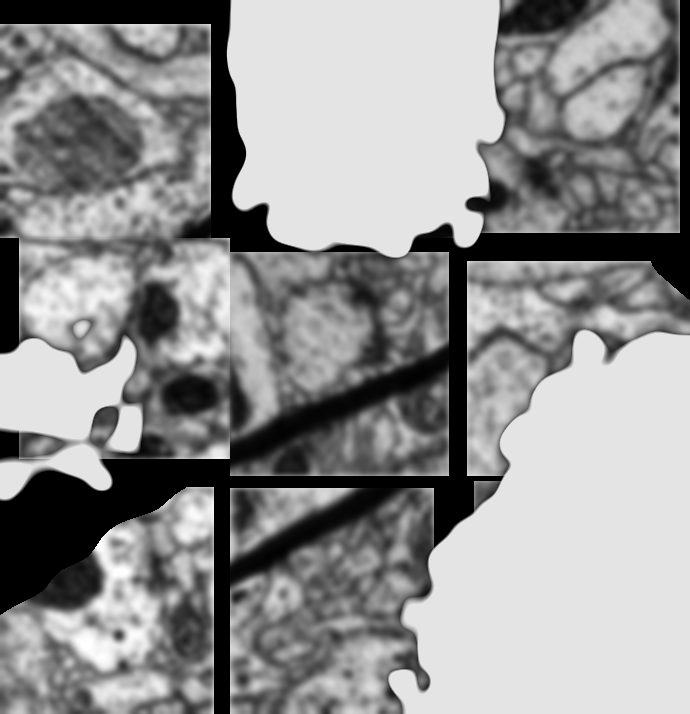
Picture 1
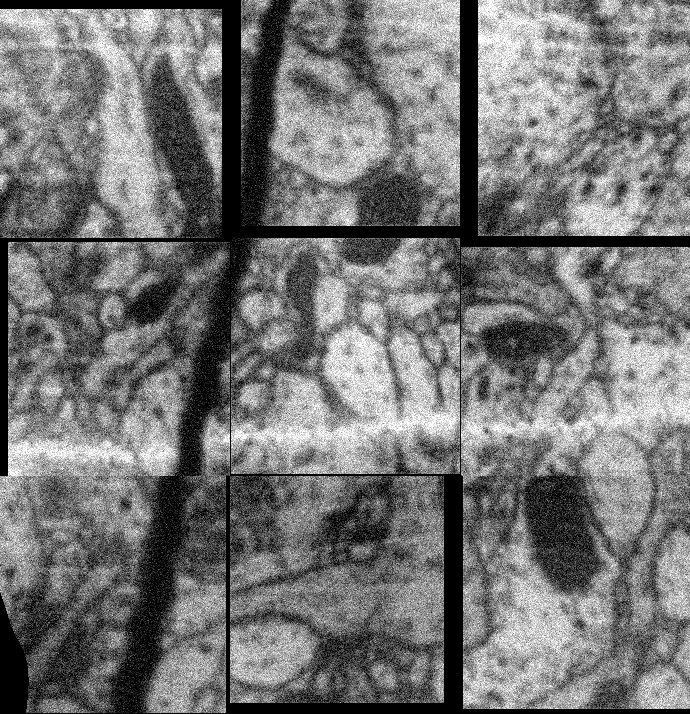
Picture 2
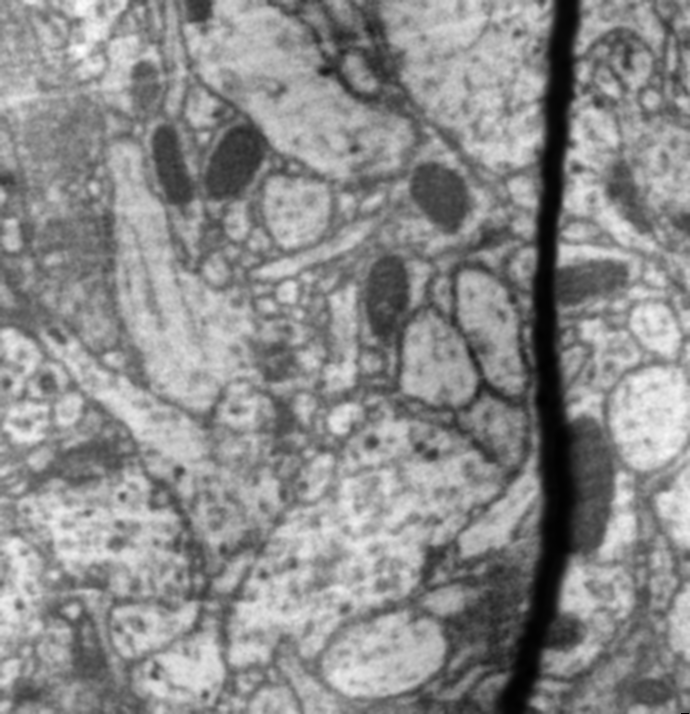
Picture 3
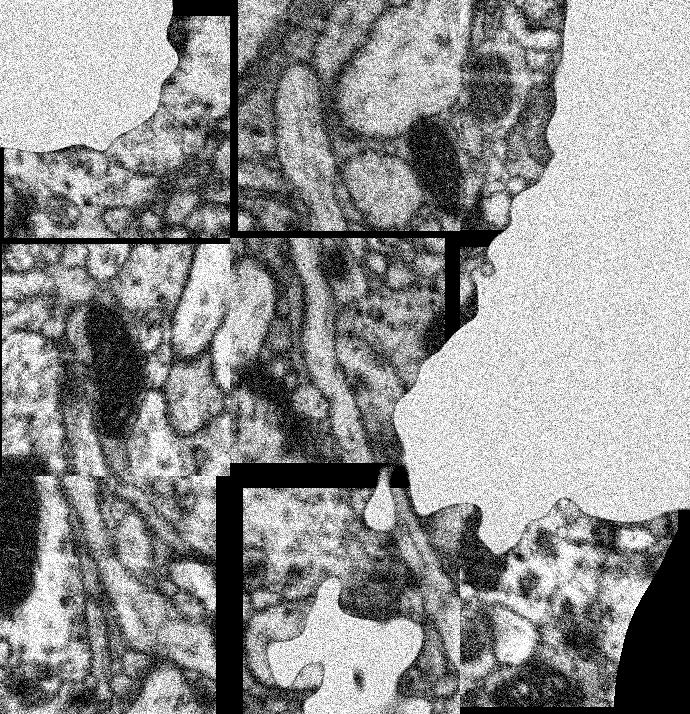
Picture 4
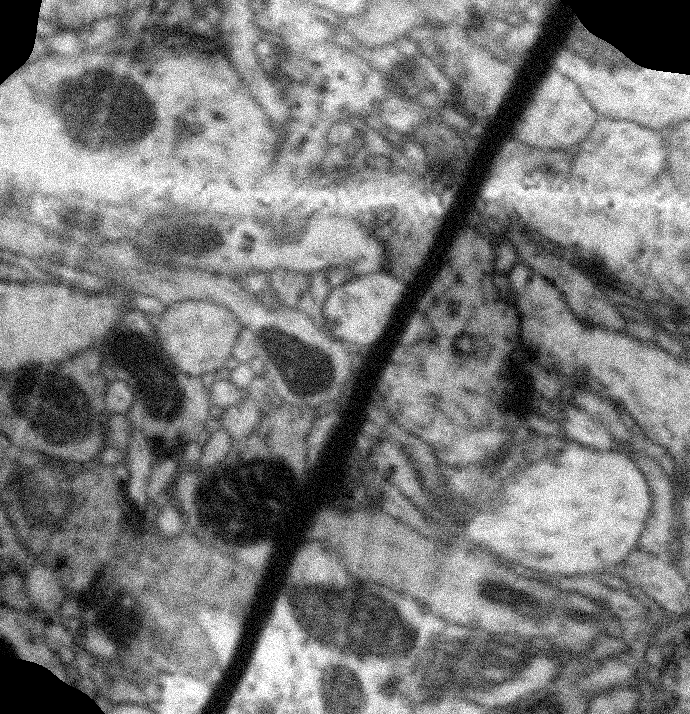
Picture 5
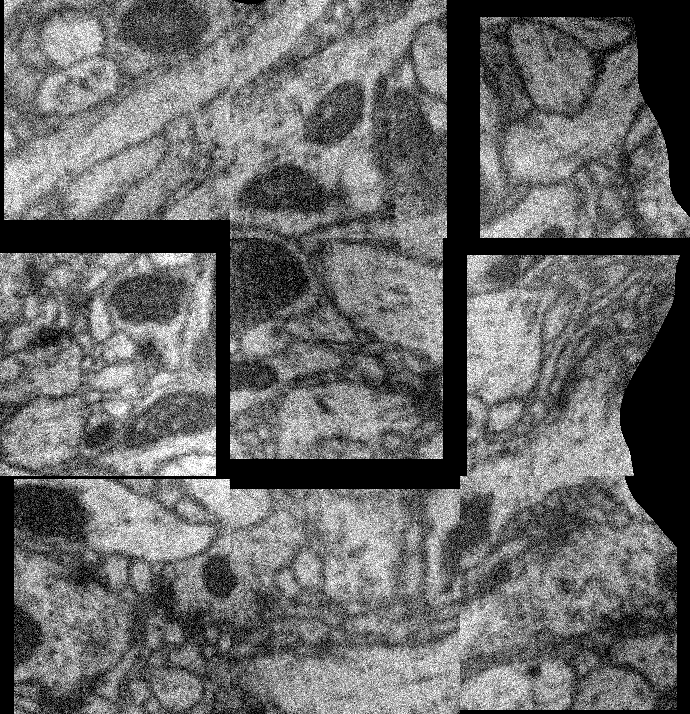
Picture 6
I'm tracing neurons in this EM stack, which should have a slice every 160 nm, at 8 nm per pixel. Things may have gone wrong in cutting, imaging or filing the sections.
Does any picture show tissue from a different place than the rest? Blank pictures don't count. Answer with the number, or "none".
none

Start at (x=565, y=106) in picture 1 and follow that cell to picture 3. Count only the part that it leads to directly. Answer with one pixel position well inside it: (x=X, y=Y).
(x=437, y=366)

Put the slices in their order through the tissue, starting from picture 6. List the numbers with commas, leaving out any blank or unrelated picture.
6, 5, 4, 3, 2, 1

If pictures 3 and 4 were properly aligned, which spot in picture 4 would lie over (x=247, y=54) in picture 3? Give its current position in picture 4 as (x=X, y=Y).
(x=420, y=54)

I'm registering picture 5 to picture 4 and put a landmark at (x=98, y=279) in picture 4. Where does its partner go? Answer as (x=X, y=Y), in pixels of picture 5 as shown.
(x=417, y=149)

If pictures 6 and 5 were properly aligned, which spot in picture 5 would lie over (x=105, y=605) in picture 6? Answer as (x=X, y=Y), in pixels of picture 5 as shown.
(x=236, y=156)

